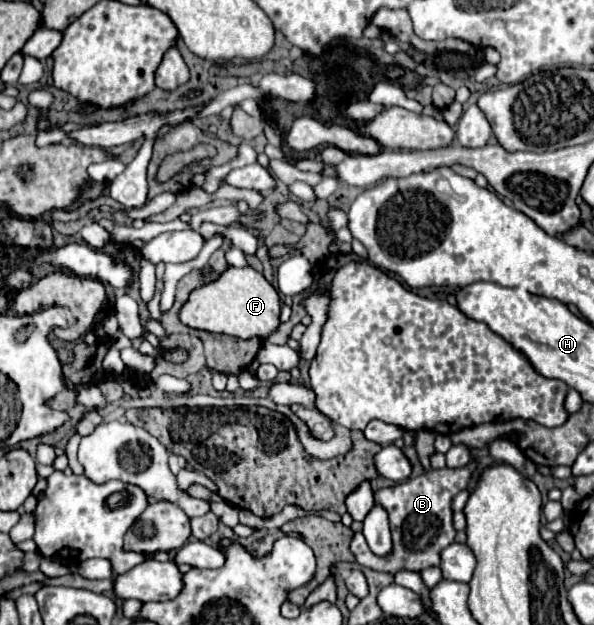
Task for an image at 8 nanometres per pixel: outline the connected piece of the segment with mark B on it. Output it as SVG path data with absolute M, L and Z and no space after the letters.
M475 459L461 467L461 469L439 469L439 471L427 471L419 477L413 477L401 485L395 485L395 487L387 487L387 489L379 489L375 493L375 503L379 507L383 507L387 513L389 513L389 523L391 523L391 533L393 533L393 555L389 559L377 559L375 561L375 567L369 567L373 571L387 571L387 573L395 573L399 569L409 569L409 571L421 571L425 567L431 567L431 565L439 565L439 553L451 545L455 541L455 527L453 527L453 497L467 489L469 481L471 481L471 473L475 471L477 463Z

